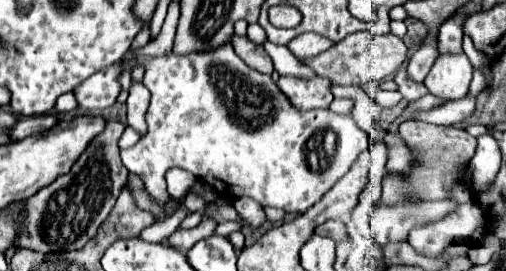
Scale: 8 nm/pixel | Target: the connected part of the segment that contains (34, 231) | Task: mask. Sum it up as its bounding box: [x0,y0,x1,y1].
[16,119,128,253]

